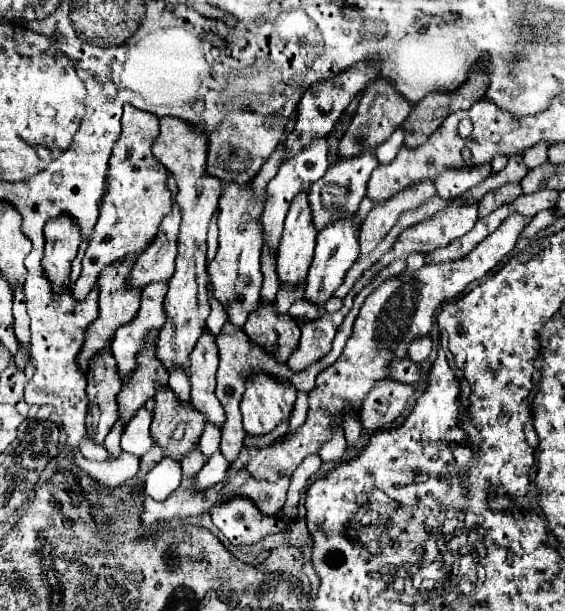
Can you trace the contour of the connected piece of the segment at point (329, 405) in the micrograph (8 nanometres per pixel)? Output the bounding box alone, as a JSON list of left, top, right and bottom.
[142,214,532,526]

